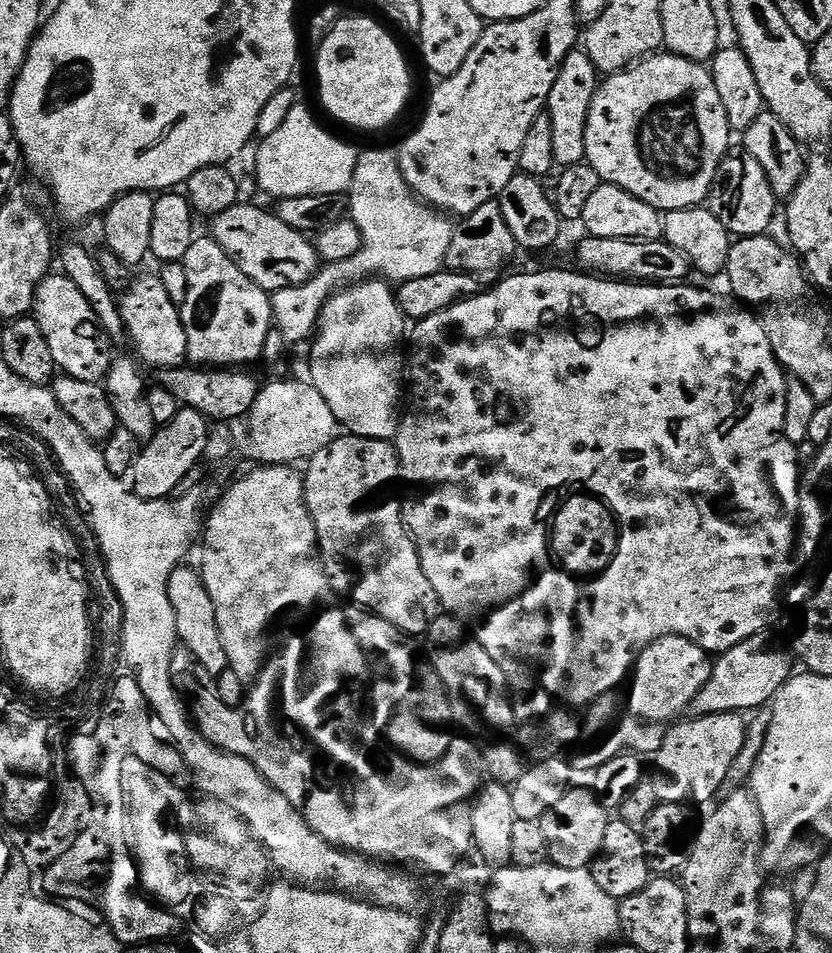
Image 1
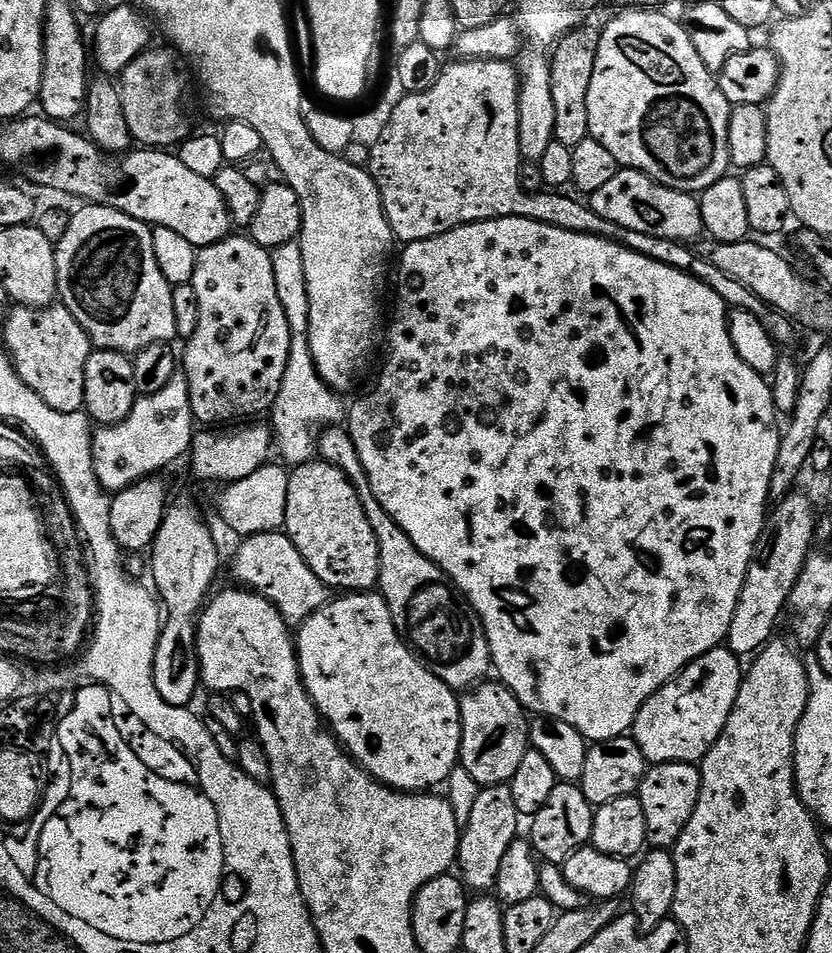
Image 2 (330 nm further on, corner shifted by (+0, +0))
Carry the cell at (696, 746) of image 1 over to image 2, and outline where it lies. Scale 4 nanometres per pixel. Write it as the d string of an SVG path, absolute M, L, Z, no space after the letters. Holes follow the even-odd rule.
M654 764L645 771L638 795L642 802L642 814L646 814L648 844L653 849L675 849L678 838L684 833L684 827L690 822L696 809L696 803L700 797L700 774L701 769L696 764Z

